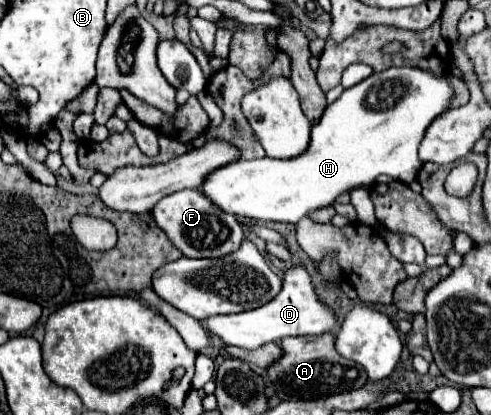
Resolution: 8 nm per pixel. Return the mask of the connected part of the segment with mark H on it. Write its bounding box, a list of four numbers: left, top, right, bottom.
[203,67,453,223]

